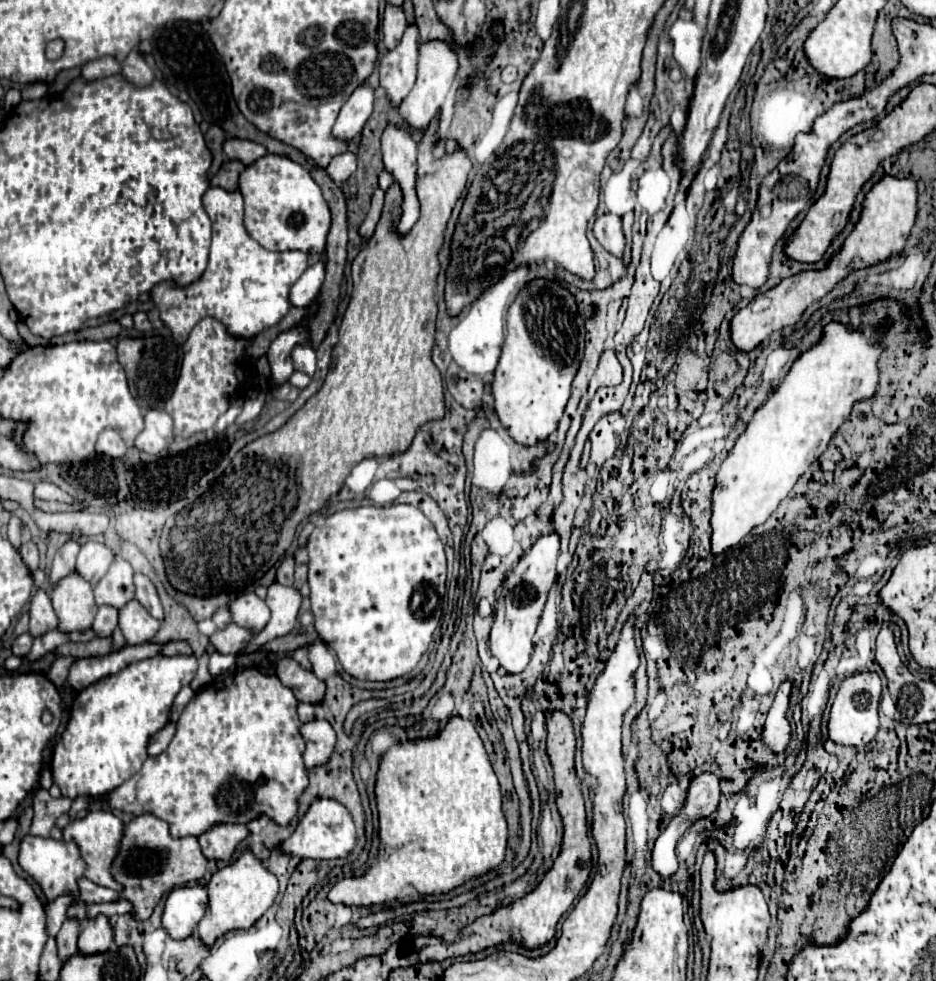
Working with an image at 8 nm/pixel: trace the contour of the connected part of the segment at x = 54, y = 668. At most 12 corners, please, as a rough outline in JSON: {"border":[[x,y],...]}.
{"border":[[77,657],[55,660],[47,673],[57,687],[65,685],[70,665]]}

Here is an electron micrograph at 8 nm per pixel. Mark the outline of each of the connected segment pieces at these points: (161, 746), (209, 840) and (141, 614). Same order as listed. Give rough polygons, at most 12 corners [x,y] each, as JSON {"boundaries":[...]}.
{"boundaries":[[[166,723],[150,737],[148,755],[162,753],[176,735],[176,723]],[[216,823],[198,843],[208,859],[230,859],[248,829]],[[136,599],[120,607],[118,625],[130,645],[160,627]]]}

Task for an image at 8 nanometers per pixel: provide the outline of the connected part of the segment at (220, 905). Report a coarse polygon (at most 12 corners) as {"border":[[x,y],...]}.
{"border":[[250,849],[212,875],[198,923],[210,947],[252,927],[278,879]]}

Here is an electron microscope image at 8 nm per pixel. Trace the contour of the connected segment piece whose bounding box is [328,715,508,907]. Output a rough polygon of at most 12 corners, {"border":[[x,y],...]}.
{"border":[[464,717],[376,775],[388,855],[328,899],[448,893],[504,859],[502,795]]}

